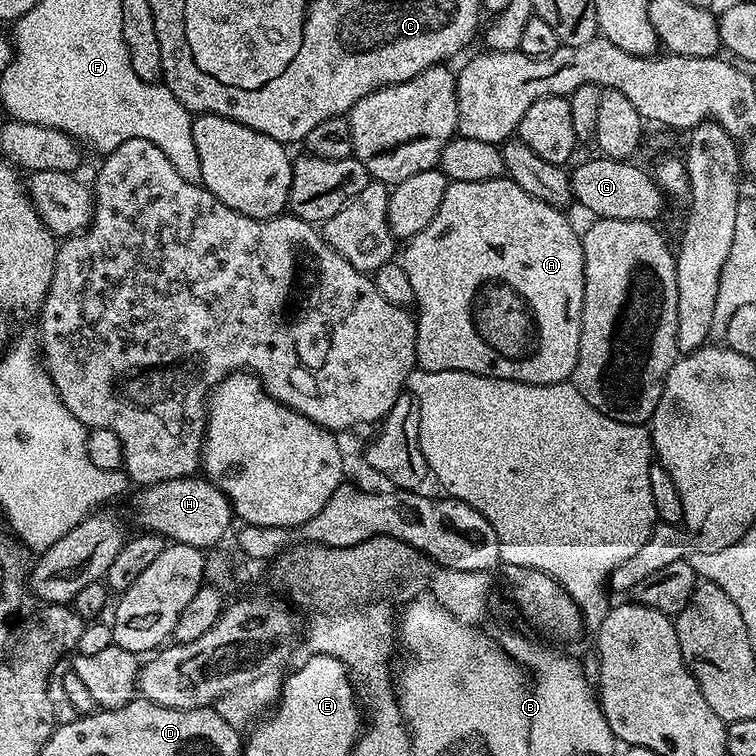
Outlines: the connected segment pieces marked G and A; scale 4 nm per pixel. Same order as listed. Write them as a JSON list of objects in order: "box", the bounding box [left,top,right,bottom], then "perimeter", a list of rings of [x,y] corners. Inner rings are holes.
[{"box":[571,158,666,221],"perimeter":[[[595,158],[584,160],[575,169],[571,169],[572,198],[581,204],[593,217],[605,220],[618,218],[619,220],[647,220],[659,221],[664,212],[666,197],[664,191],[658,187],[651,171],[643,172],[636,162],[626,160],[610,160]]]},{"box":[402,178,584,384],"perimeter":[[[507,178],[479,180],[478,182],[458,182],[453,180],[449,183],[446,195],[442,198],[442,206],[438,206],[438,214],[434,214],[430,226],[426,226],[426,230],[422,230],[417,236],[413,236],[402,248],[402,256],[404,252],[402,263],[406,270],[406,278],[410,278],[410,286],[414,286],[414,294],[416,295],[414,305],[416,311],[416,362],[423,371],[445,372],[446,370],[454,370],[455,372],[469,372],[470,374],[489,376],[490,378],[513,380],[523,384],[562,384],[571,377],[572,371],[576,368],[576,363],[578,362],[578,350],[580,349],[580,323],[582,322],[582,302],[584,301],[584,242],[578,228],[576,232],[575,226],[563,216],[564,214],[561,209],[554,207],[553,204],[547,204],[530,194],[526,194],[526,190],[522,190],[522,186],[518,186]]]}]

